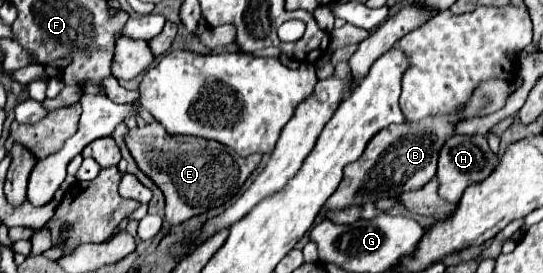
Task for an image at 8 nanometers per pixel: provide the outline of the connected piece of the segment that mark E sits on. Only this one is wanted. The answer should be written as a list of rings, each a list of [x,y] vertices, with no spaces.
[[[160,123],[130,129],[126,143],[138,167],[162,189],[166,197],[166,221],[170,225],[178,225],[230,201],[262,159],[260,153],[240,157],[230,147],[208,139],[168,135]]]

